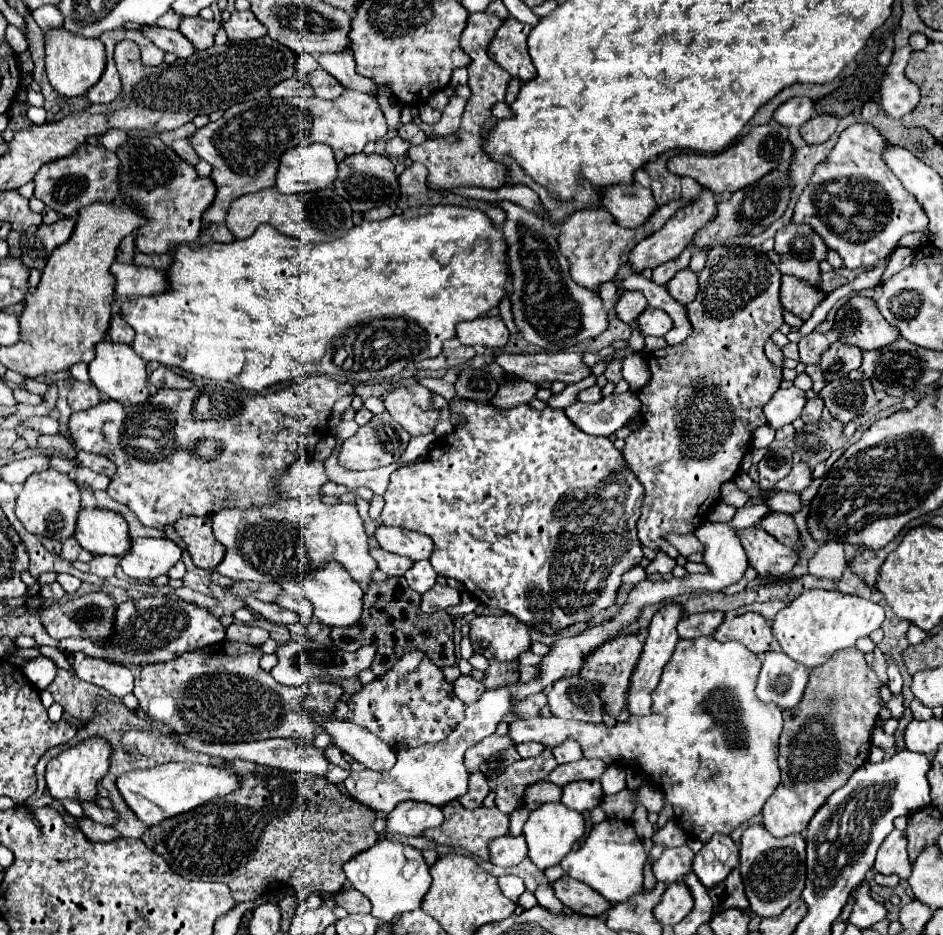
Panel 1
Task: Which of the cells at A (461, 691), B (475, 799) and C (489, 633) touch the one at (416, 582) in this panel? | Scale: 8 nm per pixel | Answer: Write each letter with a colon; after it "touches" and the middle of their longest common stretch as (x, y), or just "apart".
A: apart
B: apart
C: apart

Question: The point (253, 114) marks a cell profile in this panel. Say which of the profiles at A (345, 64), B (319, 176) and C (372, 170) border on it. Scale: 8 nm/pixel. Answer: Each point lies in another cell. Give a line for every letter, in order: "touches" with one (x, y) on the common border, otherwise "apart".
A: touches (358, 90)
B: touches (294, 147)
C: touches (354, 153)

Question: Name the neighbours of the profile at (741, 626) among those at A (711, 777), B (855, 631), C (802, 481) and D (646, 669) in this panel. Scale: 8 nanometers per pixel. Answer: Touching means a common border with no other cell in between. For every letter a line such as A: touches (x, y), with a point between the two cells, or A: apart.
A: touches (735, 641)
B: touches (774, 635)
C: apart
D: apart

